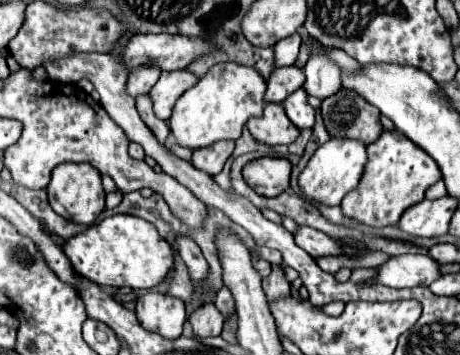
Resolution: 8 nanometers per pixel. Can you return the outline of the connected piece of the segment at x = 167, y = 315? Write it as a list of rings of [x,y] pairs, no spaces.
[[[145,293],[139,297],[135,313],[147,331],[159,333],[167,339],[177,339],[183,333],[183,323],[187,319],[185,303],[161,293]]]

